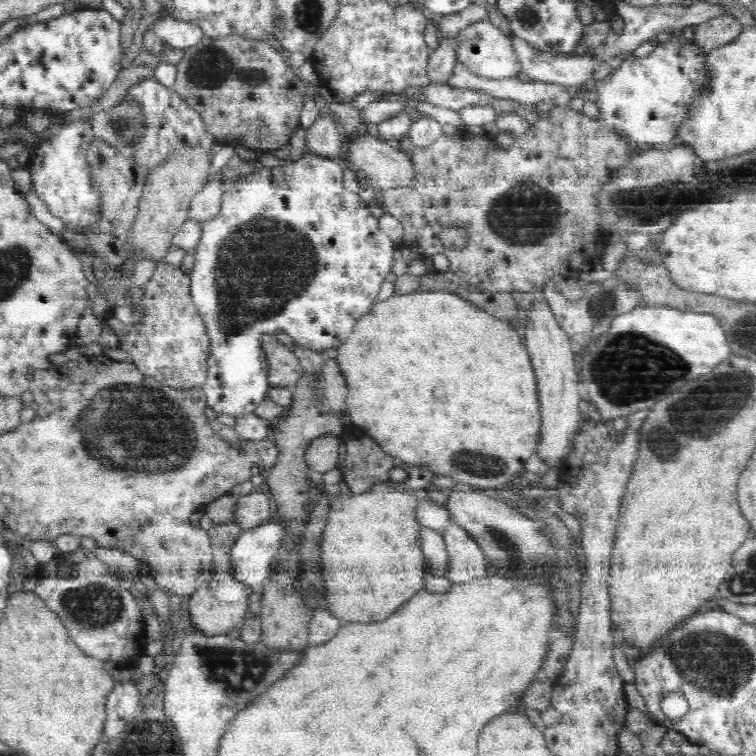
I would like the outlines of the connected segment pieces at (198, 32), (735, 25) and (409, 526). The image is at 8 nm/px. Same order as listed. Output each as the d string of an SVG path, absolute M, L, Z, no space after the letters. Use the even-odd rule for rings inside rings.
M171 16L154 23L153 29L162 41L165 40L171 48L178 48L181 52L188 46L198 44L206 36L200 24L174 19Z
M729 12L697 24L693 30L693 40L706 52L730 42L742 30L743 24Z
M376 485L370 492L353 494L351 497L331 497L319 551L322 558L324 600L326 608L334 616L346 622L378 622L391 616L394 610L398 610L424 586L426 559L416 541L420 530L420 524L414 516L416 500L412 492L402 492L386 485Z

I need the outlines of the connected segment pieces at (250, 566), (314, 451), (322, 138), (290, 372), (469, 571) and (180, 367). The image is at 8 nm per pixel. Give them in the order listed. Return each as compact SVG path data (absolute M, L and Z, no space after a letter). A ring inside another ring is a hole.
M266 521L256 528L241 531L229 553L234 580L248 588L263 585L271 576L271 566L282 544L282 525L278 523Z
M326 432L326 434L315 438L305 454L308 466L320 473L335 468L338 464L341 439L341 436L336 436L332 432Z
M328 111L322 112L314 124L308 128L305 151L324 156L342 158L343 131L336 127Z
M264 334L260 338L267 362L267 377L272 386L289 386L298 380L303 369L294 351L280 342L276 335Z
M450 522L442 526L441 535L446 545L447 578L451 583L480 579L488 574L485 555L462 527Z
M160 264L153 272L145 288L145 315L142 322L128 327L126 340L120 342L121 348L133 356L133 364L146 376L152 376L176 388L201 386L206 380L207 363L210 354L210 338L205 324L190 296L190 277L175 265Z

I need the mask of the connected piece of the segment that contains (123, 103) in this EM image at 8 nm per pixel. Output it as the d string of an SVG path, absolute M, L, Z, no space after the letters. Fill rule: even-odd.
M126 94L122 100L100 113L94 113L94 135L128 157L134 156L136 144L147 129L144 103Z

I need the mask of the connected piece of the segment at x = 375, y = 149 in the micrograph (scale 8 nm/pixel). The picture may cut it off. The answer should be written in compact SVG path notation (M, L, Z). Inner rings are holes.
M359 133L349 148L349 166L364 171L367 182L384 191L415 185L418 171L410 154L388 146L381 137Z

